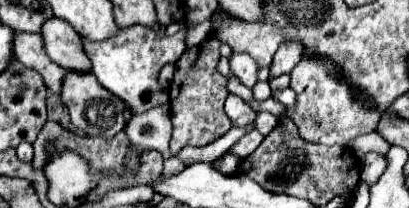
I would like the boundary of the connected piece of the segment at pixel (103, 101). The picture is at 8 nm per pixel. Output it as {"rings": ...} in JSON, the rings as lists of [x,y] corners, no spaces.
{"rings":[[[75,70],[67,72],[63,78],[63,86],[61,86],[61,98],[65,106],[69,108],[71,124],[87,136],[111,138],[125,128],[123,102],[119,102],[119,98],[115,98],[115,94],[111,94],[107,88],[99,86],[97,78],[91,72],[75,72]]]}

